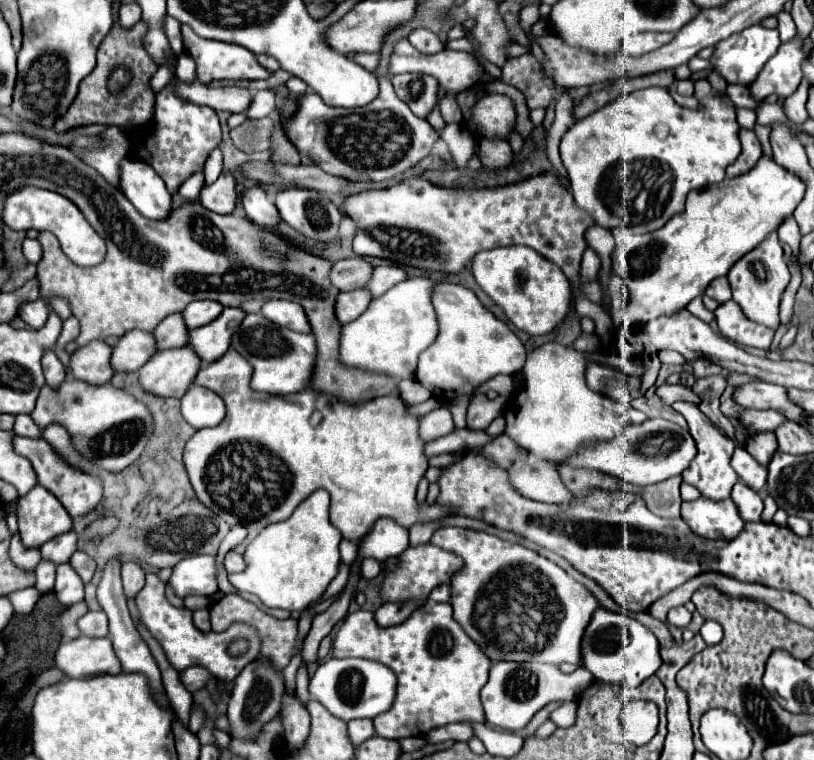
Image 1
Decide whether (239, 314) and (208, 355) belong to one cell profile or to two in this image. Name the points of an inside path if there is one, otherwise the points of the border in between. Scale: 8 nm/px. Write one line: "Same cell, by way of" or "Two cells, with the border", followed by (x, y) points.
Same cell, by way of (221, 322), (216, 349)

